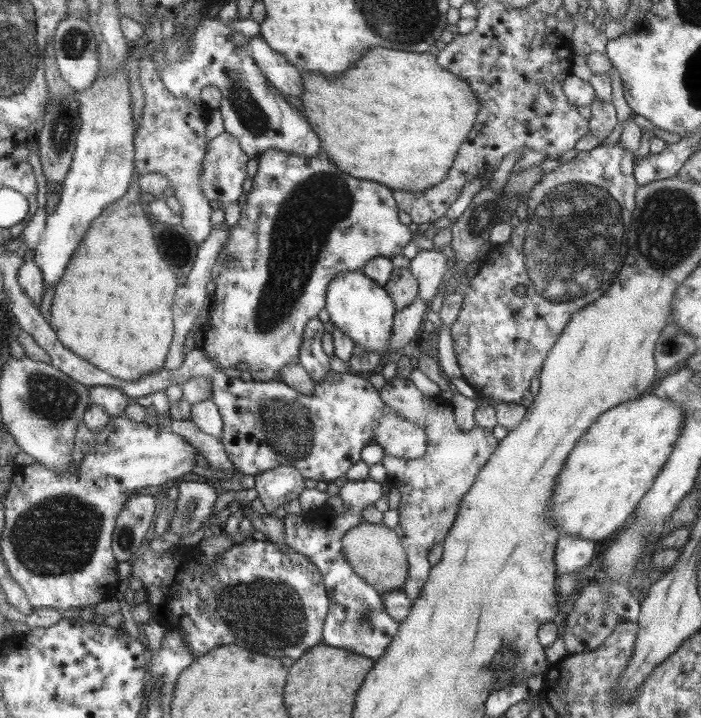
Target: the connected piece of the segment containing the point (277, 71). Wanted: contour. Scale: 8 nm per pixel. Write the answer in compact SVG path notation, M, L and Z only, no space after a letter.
M260 34L248 37L246 50L275 89L287 96L298 97L301 94L300 70L291 66L281 54L270 50L264 37Z

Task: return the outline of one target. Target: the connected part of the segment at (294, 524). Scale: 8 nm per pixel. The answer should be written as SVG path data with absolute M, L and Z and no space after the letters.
M368 478L347 481L338 491L346 510L335 514L325 530L311 530L311 520L305 514L290 513L282 520L284 544L316 565L327 589L329 604L328 614L324 619L322 643L374 660L379 659L387 650L393 636L399 630L399 622L394 621L384 609L383 596L356 575L344 556L343 538L345 532L351 530L352 526L362 522L360 510L373 505L377 498L383 497L381 494L383 492L379 483Z

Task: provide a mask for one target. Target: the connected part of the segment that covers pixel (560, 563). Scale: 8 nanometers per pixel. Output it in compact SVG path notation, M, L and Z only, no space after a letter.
M560 535L553 554L556 574L569 574L589 564L593 558L593 548L595 544L591 541Z

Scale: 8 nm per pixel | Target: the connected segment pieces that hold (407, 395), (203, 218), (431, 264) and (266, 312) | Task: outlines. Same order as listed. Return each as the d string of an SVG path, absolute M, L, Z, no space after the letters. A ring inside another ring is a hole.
M394 376L386 381L383 387L378 389L381 401L391 408L399 417L407 420L409 423L425 430L428 438L428 446L421 458L407 460L406 458L397 458L383 454L381 464L387 472L386 483L389 487L397 488L399 491L399 502L396 511L398 512L397 524L391 529L397 534L400 544L407 554L408 578L405 579L402 591L407 600L414 601L420 595L420 589L428 582L428 574L431 566L426 559L427 553L434 545L440 545L445 537L451 531L452 523L456 520L461 499L465 493L471 489L475 482L475 476L478 476L481 468L484 467L496 450L499 442L492 436L492 430L473 426L469 432L461 432L453 420L453 410L441 402L435 402L431 398L421 396L415 386L407 378Z
M145 57L139 60L140 85L144 90L144 110L142 120L135 131L134 144L134 170L139 176L149 173L159 173L173 186L173 198L181 205L180 225L187 231L192 241L200 245L208 238L209 228L209 201L201 193L198 180L200 178L201 163L205 154L205 120L194 104L189 104L180 97L174 97L168 91L155 62Z
M438 249L419 250L417 254L409 261L409 272L419 281L419 296L427 308L422 314L422 323L418 328L417 341L425 341L427 334L424 330L424 323L427 321L425 318L426 312L429 309L429 304L433 296L437 292L437 285L439 284L440 277L445 270L446 257Z
M269 148L263 154L258 155L258 165L256 173L252 178L248 191L239 205L239 219L233 226L230 226L230 233L225 243L225 248L221 249L221 254L217 257L210 280L215 284L212 296L212 303L208 310L208 318L200 326L202 336L202 347L204 354L211 357L223 368L235 366L238 362L247 364L247 370L253 381L280 380L280 371L288 364L299 362L299 348L303 342L304 327L309 319L317 316L317 312L325 306L324 298L327 294L327 284L333 276L341 271L360 270L368 260L376 257L387 257L392 259L397 254L401 254L404 246L411 242L412 234L407 225L399 223L397 219L397 205L393 199L392 189L379 184L377 181L359 180L349 176L346 172L337 170L323 152L307 158L297 156L293 153L281 152L274 148ZM232 258L232 265L226 265L226 260Z

